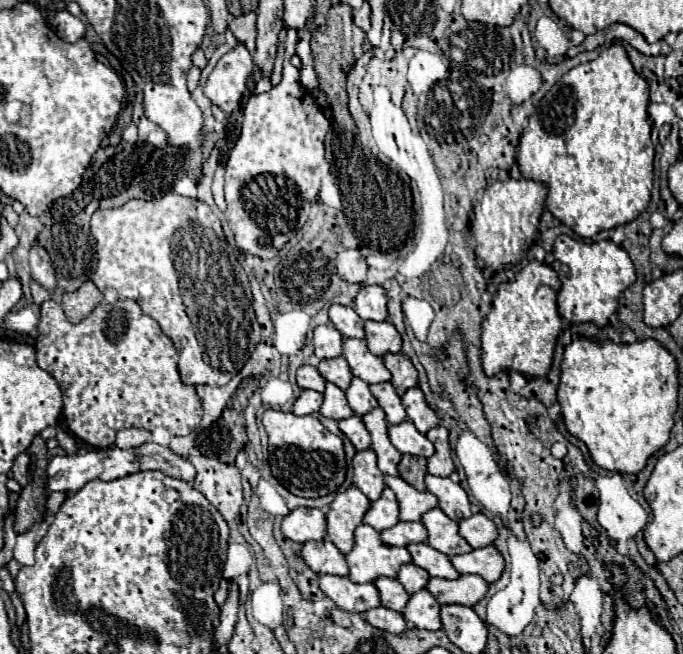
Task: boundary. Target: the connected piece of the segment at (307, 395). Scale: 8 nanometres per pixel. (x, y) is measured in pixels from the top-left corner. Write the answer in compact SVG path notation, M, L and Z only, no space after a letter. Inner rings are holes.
M302 390L302 394L296 398L292 412L296 416L306 416L306 414L318 414L322 404L322 394L314 390Z

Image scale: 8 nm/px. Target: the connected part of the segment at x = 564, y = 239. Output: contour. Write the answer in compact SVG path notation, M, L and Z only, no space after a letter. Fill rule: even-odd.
M560 234L554 242L554 262L552 268L558 272L558 268L569 274L562 280L562 288L558 292L558 312L562 318L566 318L570 324L582 324L592 322L598 328L608 326L610 316L618 308L620 292L624 292L634 280L634 264L628 258L628 254L616 246L612 240L602 242L578 242L566 234Z

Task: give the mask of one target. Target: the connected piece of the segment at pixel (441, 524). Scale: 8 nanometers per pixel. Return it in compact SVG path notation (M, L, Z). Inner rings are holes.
M432 508L422 516L422 524L428 530L428 544L446 556L456 556L472 550L468 542L458 534L458 524L450 520L440 508Z

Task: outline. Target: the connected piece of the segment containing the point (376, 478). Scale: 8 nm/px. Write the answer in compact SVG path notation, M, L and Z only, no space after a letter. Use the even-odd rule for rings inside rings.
M368 448L368 450L356 452L352 466L354 466L354 478L352 478L354 486L358 490L362 490L368 500L372 500L372 502L378 500L378 496L384 490L384 474L376 466L374 450Z

